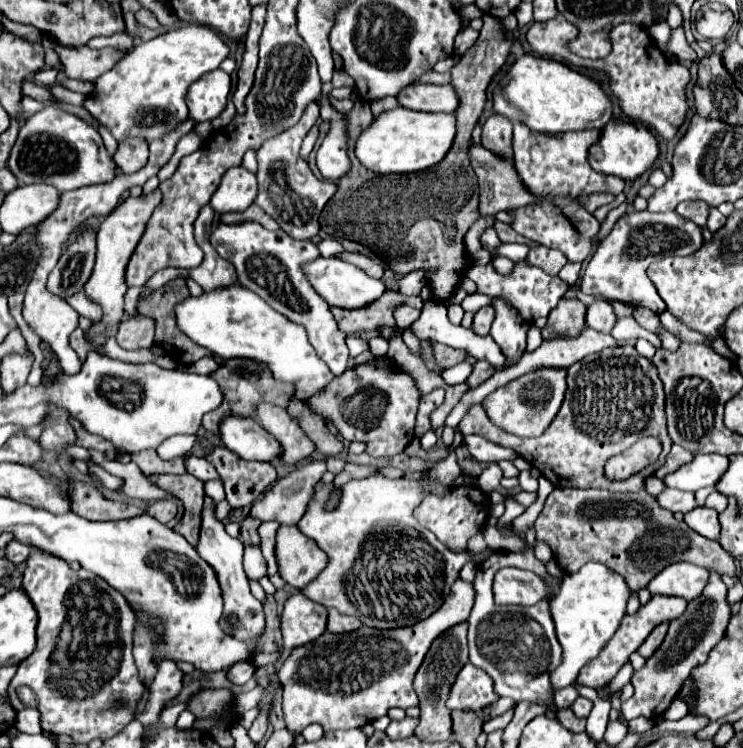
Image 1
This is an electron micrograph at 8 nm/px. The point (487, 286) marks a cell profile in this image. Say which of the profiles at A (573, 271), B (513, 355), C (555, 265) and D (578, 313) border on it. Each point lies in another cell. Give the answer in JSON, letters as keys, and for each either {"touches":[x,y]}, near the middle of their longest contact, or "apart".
{"A":{"touches":[563,280]},"B":{"touches":[513,306]},"C":{"touches":[540,268]},"D":{"touches":[555,307]}}

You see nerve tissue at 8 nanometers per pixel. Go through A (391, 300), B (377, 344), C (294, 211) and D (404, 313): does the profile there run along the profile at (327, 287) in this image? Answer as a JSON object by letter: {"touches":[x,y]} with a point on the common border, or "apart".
{"A":{"touches":[362,306]},"B":"apart","C":"apart","D":"apart"}

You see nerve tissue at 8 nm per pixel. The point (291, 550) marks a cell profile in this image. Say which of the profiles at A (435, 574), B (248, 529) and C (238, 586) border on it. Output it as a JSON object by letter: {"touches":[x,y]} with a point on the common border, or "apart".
{"A":{"touches":[320,547]},"B":"apart","C":"apart"}

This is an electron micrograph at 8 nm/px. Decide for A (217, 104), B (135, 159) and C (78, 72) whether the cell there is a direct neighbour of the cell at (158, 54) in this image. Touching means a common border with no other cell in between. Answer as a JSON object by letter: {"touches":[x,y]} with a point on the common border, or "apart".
{"A":{"touches":[191,85]},"B":{"touches":[134,136]},"C":{"touches":[110,68]}}

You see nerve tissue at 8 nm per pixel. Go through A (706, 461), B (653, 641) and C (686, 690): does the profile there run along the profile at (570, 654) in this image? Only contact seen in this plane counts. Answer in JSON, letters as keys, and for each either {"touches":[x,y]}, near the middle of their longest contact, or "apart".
{"A":"apart","B":"apart","C":"apart"}

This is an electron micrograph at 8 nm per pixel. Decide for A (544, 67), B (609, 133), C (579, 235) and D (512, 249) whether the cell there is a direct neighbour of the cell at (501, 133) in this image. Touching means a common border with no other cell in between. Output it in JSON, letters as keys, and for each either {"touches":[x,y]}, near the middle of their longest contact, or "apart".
{"A":{"touches":[504,115]},"B":"apart","C":{"touches":[512,138]},"D":"apart"}

